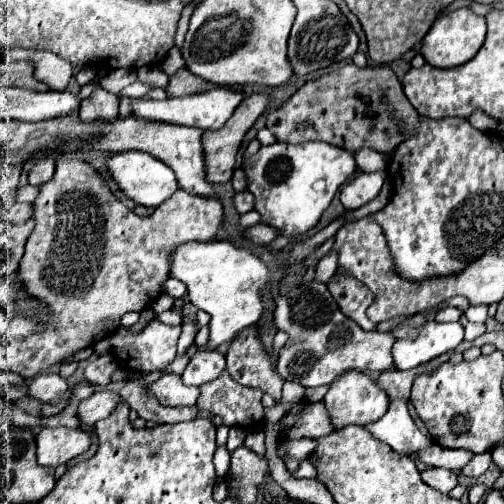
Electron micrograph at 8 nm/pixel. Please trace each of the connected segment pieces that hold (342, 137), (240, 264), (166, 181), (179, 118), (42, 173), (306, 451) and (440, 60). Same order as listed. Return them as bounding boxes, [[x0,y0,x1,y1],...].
[[266,64,418,152],[170,240,272,350],[108,150,178,208],[132,88,242,130],[28,158,54,186],[284,438,314,460],[422,8,486,68]]

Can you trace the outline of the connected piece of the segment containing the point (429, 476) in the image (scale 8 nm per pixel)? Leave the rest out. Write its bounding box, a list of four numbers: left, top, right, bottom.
[422,468,458,494]

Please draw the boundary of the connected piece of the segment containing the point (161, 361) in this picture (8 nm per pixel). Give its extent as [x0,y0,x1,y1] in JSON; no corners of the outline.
[112,318,180,372]

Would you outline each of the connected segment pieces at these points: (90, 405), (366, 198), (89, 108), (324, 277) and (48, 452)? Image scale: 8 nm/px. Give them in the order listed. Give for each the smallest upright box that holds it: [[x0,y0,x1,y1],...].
[[78,390,124,426],[340,170,386,210],[78,88,120,122],[316,250,338,282],[36,426,90,466]]

